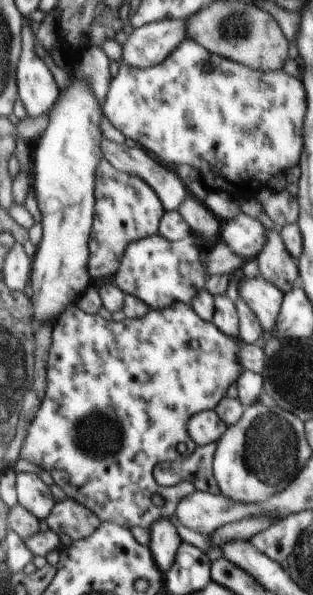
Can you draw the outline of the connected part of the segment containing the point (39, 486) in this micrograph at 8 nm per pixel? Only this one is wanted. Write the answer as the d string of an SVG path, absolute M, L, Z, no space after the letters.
M17 472L16 492L18 504L32 512L39 521L47 520L47 516L56 506L56 498L52 495L52 489L41 480L39 475Z

